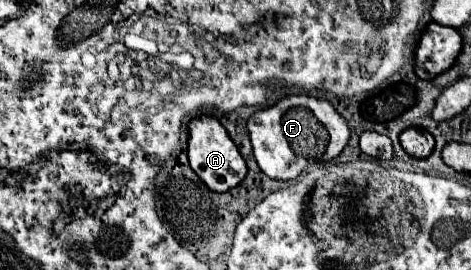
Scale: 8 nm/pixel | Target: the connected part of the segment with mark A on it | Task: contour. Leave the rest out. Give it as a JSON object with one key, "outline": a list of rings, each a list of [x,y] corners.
{"outline":[[[199,117],[189,123],[189,147],[187,147],[191,169],[197,177],[215,193],[227,193],[235,189],[247,177],[247,163],[241,157],[237,145],[229,139],[227,131],[217,119]]]}

